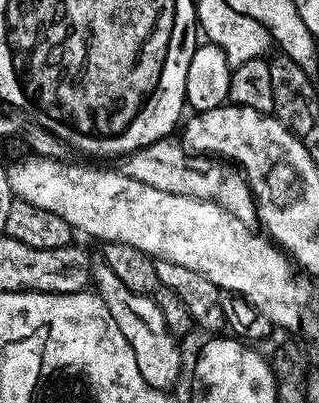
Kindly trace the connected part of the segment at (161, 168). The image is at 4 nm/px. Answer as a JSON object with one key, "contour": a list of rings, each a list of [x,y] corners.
{"contour":[[[164,140],[155,142],[136,150],[121,166],[121,172],[133,180],[141,180],[141,184],[149,184],[153,188],[161,188],[161,192],[170,194],[184,194],[190,198],[199,198],[202,202],[216,202],[223,206],[237,218],[250,219],[250,199],[244,198],[240,192],[240,184],[233,174],[239,168],[235,164],[222,166],[219,162],[203,162],[202,157],[192,156],[183,149],[178,141]]]}

